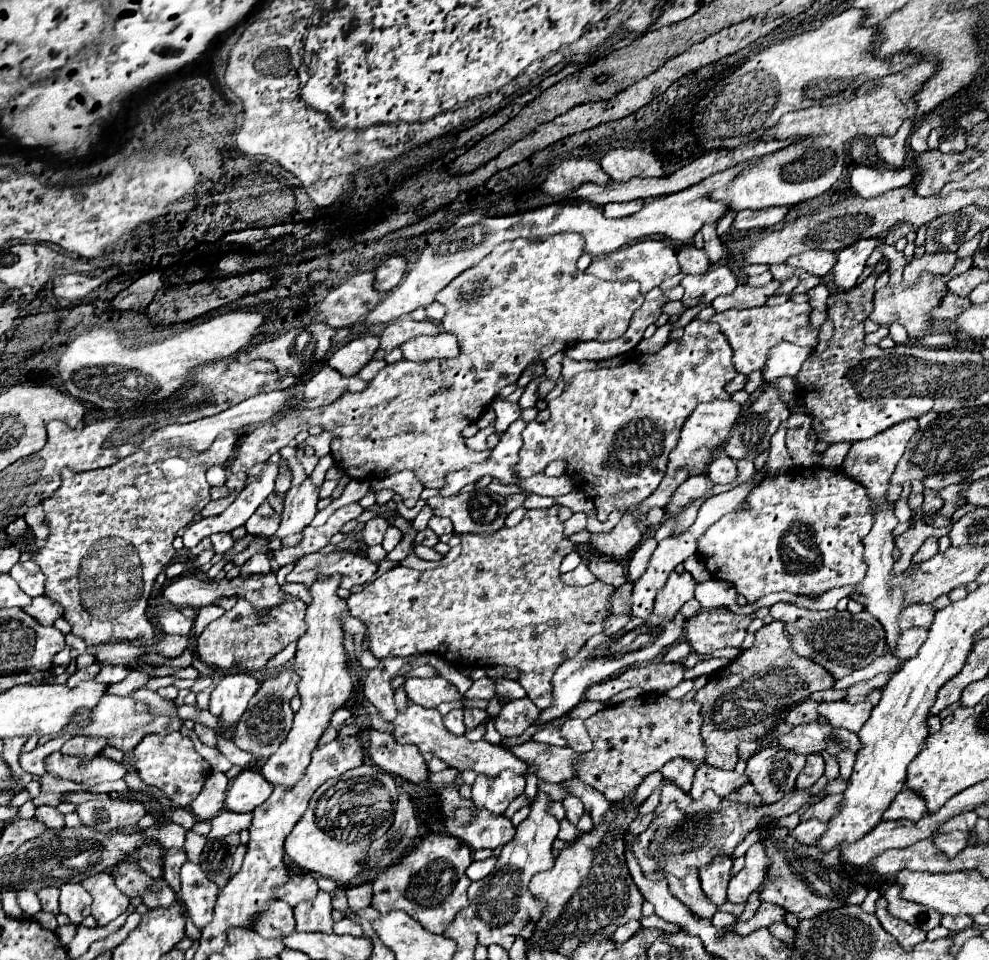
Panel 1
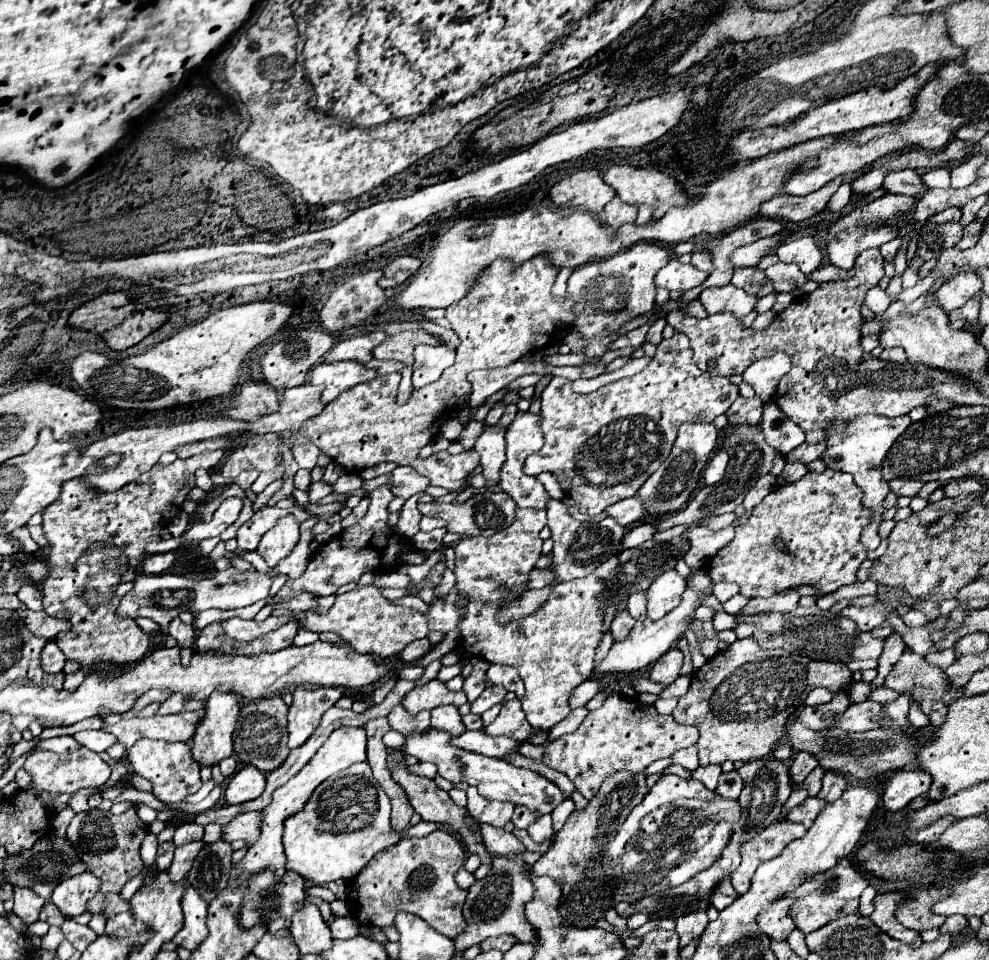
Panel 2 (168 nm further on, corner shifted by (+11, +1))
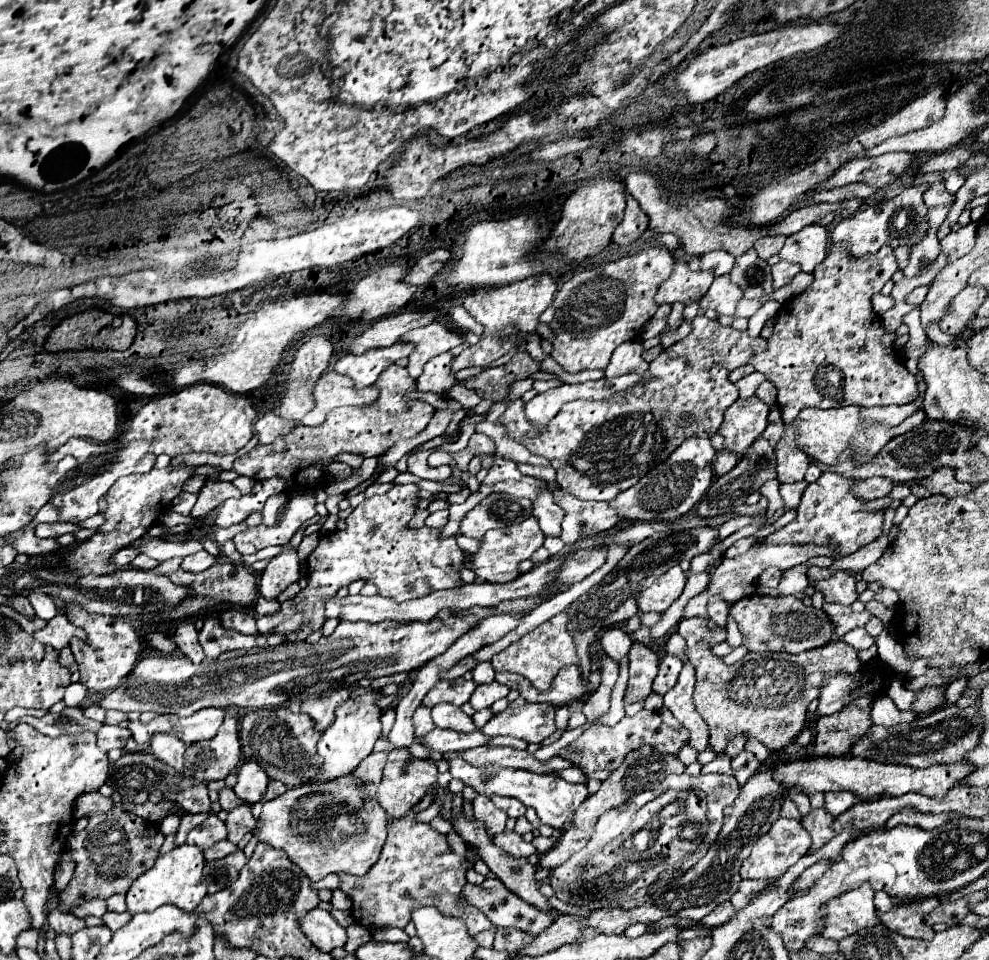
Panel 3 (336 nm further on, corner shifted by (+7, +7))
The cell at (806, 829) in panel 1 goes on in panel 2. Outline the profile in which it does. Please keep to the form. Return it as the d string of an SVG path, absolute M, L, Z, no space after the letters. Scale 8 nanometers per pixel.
M788 819L776 821L772 825L768 825L762 833L758 833L754 839L746 841L746 845L742 845L742 863L740 867L730 875L732 879L732 887L738 895L744 895L750 889L750 879L756 871L756 867L772 857L778 857L782 853L782 849L794 841L800 839L806 833L804 825L792 823Z

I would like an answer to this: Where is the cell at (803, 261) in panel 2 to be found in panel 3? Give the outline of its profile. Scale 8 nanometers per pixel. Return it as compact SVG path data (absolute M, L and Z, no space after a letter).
M808 225L800 233L786 237L780 249L780 259L800 265L802 271L812 273L818 263L824 261L828 247L828 231L822 225Z

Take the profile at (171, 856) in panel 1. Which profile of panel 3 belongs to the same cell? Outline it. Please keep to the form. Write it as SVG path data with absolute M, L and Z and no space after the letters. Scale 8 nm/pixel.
M220 841L220 843L216 843L212 849L206 849L206 851L204 851L204 857L206 857L206 861L214 861L214 859L222 859L222 857L234 853L236 849L238 849L238 847L236 847L234 843L230 843L230 841Z

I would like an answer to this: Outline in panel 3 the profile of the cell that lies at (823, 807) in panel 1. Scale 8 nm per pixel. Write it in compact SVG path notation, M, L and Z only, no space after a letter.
M812 809L812 813L806 819L802 819L804 829L812 837L812 851L818 851L830 839L834 839L836 831L830 829L830 823L832 823L832 817L826 809Z

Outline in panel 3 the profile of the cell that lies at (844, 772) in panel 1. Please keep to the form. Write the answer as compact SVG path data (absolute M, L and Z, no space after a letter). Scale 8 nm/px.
M828 793L826 795L826 809L830 811L832 817L838 817L850 805L856 805L856 801L858 801L856 795L850 795L850 793Z

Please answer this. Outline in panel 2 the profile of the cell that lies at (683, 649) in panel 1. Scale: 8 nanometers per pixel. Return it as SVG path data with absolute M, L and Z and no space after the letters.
M670 649L668 653L664 653L650 669L650 679L656 683L664 683L670 685L672 681L676 681L676 677L680 675L682 669L682 651L680 649Z

